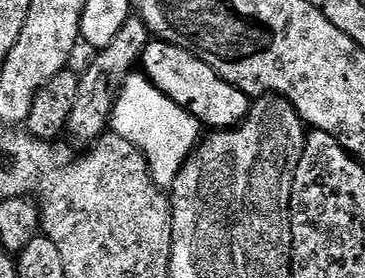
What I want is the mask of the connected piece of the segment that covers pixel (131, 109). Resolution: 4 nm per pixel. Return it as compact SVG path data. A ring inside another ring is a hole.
M133 72L126 78L112 114L111 128L146 156L154 182L163 190L170 189L175 183L184 160L192 153L201 138L199 121L185 112L175 101L169 100L148 81L146 75L139 72Z

